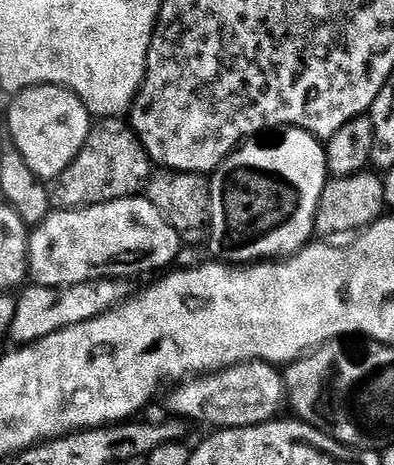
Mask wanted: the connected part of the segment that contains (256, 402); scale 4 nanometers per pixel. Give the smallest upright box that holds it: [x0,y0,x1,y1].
[166,362,285,429]

